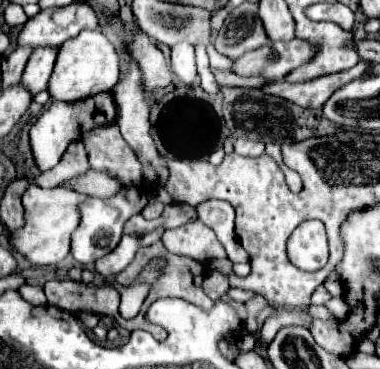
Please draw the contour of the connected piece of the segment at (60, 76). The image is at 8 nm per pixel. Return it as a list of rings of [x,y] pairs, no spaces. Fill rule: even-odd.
[[[83,30],[59,48],[57,66],[53,68],[47,92],[55,100],[85,100],[99,92],[111,90],[119,82],[119,54],[115,44],[101,30]]]

